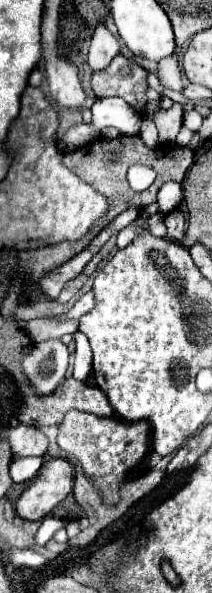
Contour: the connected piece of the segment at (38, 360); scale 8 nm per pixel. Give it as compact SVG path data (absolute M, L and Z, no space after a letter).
M61 338L39 342L23 360L23 372L39 394L53 392L65 378L69 352Z

